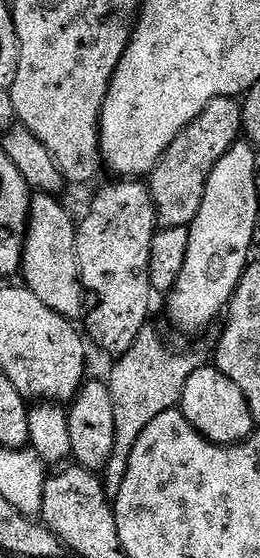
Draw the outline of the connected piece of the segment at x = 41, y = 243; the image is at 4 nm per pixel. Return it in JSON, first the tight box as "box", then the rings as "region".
{"box":[20,193,88,321],"region":[[[41,193],[31,198],[30,212],[26,214],[26,243],[22,246],[20,279],[29,291],[44,301],[44,305],[48,305],[48,309],[60,313],[65,319],[78,321],[88,307],[88,295],[82,285],[82,270],[76,253],[78,229],[76,219],[58,202],[55,196]]]}

